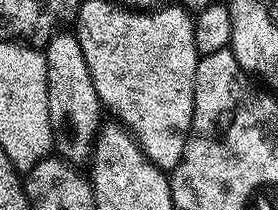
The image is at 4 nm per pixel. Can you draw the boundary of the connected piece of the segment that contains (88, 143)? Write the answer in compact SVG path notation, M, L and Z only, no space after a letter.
M66 31L52 36L45 45L51 142L54 151L68 164L83 166L90 161L95 151L95 137L101 131L101 105L97 90L93 90L89 66L85 66L85 54L81 54L81 42L70 31Z

